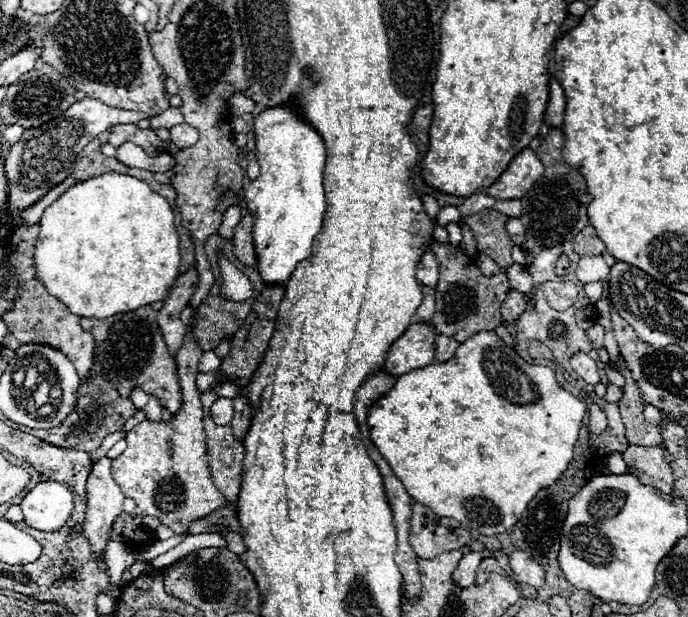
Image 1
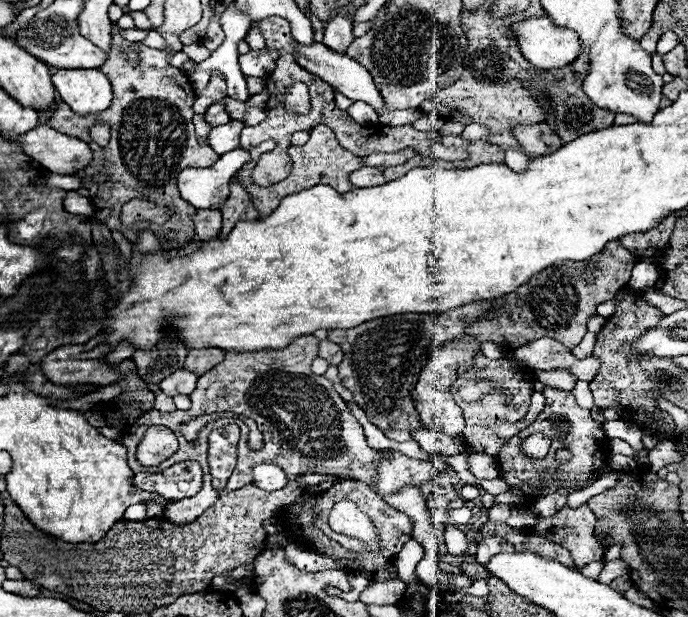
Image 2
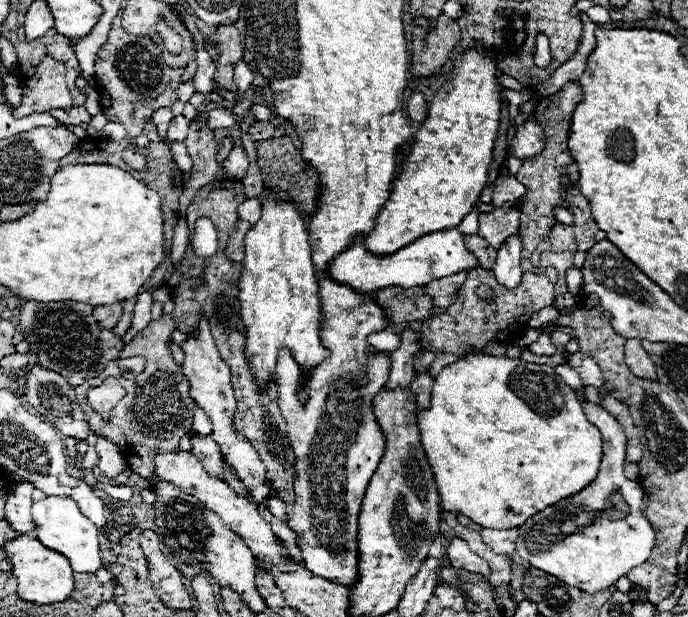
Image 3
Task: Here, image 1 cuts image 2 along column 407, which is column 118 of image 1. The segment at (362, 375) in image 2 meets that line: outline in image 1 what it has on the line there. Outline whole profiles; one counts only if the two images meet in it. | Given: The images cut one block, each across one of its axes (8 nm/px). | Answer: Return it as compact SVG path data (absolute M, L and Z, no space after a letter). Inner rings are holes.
M142 306L134 312L122 312L122 314L114 314L106 320L94 320L94 318L80 318L80 324L84 330L88 330L94 336L96 348L94 348L94 366L92 366L92 374L86 378L86 382L80 384L78 388L78 400L74 404L74 412L58 426L58 428L48 428L48 430L28 430L26 426L22 426L20 430L30 432L32 436L38 436L40 440L46 440L48 444L58 444L60 448L78 448L80 452L94 452L100 448L102 440L112 434L122 430L124 426L124 418L132 418L132 400L130 400L130 392L132 388L142 388L146 394L152 394L160 400L162 408L166 408L170 414L176 414L180 404L182 404L182 396L180 396L180 388L178 388L178 378L176 378L176 364L174 358L170 356L170 350L166 348L166 342L162 338L160 326L156 322L156 310L152 310L150 306ZM100 366L104 366L108 372L114 374L102 374L98 372Z

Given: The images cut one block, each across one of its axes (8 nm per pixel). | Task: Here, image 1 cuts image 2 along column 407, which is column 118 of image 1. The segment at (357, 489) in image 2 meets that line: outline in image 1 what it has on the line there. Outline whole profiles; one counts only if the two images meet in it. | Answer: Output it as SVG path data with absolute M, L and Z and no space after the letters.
M122 512L110 530L110 540L114 542L124 542L132 550L142 550L146 546L152 546L158 538L154 530L148 530L146 526L138 526L132 522L134 518L126 512Z

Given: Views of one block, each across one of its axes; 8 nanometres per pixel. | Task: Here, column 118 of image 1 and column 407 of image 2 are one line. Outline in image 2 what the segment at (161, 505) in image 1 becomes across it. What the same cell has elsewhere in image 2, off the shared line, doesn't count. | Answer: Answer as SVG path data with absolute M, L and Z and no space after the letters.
M392 450L386 460L378 464L378 480L374 488L380 494L396 494L404 486L422 486L432 482L438 474L448 470L446 456L432 454L430 460L418 460Z

